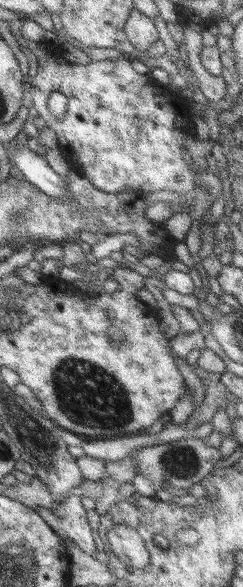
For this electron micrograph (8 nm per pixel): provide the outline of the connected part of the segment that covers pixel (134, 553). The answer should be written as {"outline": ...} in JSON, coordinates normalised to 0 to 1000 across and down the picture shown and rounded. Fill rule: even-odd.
{"outline":[[[481,893],[481,896],[449,901],[440,925],[449,925],[457,939],[531,966],[613,963],[613,940],[588,927],[588,917],[572,913],[564,903],[527,894]]]}

